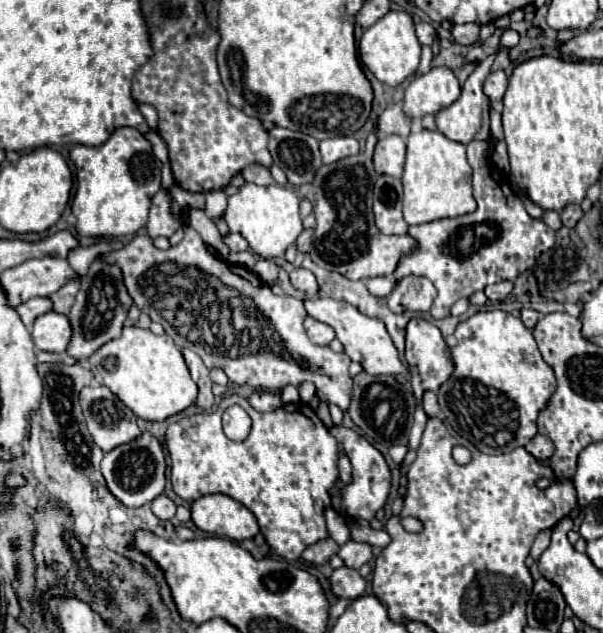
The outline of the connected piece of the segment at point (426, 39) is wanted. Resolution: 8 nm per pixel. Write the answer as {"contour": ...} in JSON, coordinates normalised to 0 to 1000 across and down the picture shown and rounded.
{"contour":[[[697,35],[697,38],[690,38],[690,57],[693,57],[697,70],[716,73],[716,66],[723,60],[723,47],[710,35]]]}

